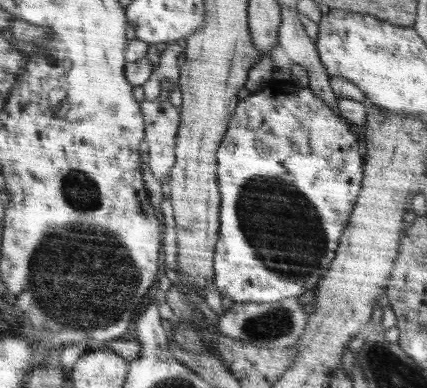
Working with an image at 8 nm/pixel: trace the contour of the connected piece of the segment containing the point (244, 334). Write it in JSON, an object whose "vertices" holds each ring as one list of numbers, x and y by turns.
{"vertices":[[289,297,268,303,235,303,231,308,226,309,223,315,219,316,217,329,223,335,258,347,274,349,293,347,298,338,304,334,304,329,309,321,309,314,305,313,303,306,298,297]]}

